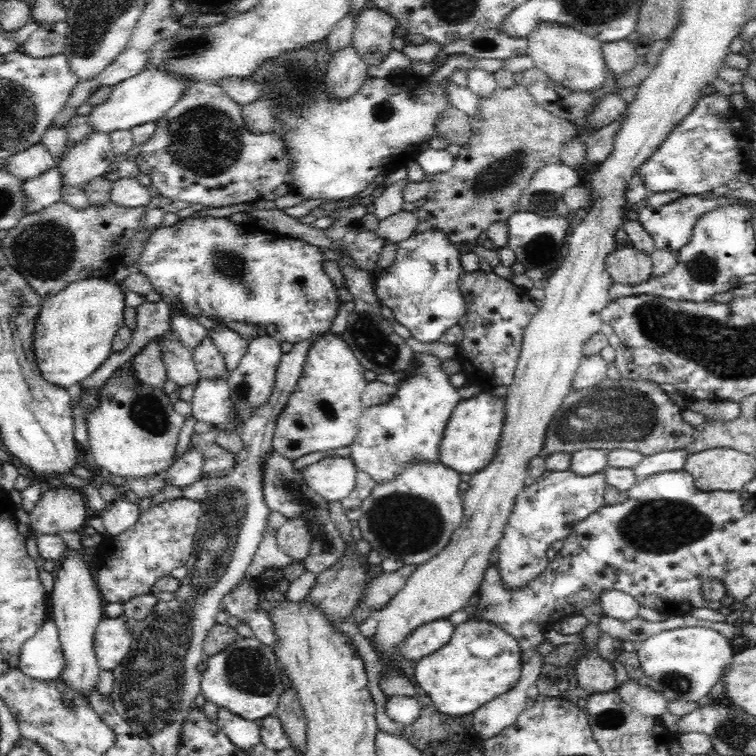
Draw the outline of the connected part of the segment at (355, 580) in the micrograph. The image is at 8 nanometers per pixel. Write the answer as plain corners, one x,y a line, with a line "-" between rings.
335,501
334,503
330,503
329,508
332,521
334,521
340,536
343,537
347,546
345,548
345,553
340,557
340,560
337,560
336,564
333,564
334,566
324,570
324,572
317,576
316,585
310,590
309,594
304,598
304,601
306,601
306,603
314,603
314,605
318,605
320,611
326,615
326,619
334,625
334,629
339,631
338,623
342,619
347,618
352,620
352,610
360,605
361,594
364,592
368,583
366,582
366,572
362,570
360,561
358,561
358,558
354,553
356,544
351,535
354,522
350,522
350,518
346,517
341,502

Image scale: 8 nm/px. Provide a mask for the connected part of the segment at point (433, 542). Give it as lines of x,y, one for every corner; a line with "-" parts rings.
416,461
398,472
394,480
376,484
371,494
364,500
361,516
357,521
361,538
370,543
372,549
390,560
401,560
404,564
418,567
436,556
448,543
452,533
464,520
463,495
460,494
460,473
432,462

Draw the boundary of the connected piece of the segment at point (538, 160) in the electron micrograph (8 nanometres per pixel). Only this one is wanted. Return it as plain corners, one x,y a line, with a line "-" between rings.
519,84
513,89
499,87
487,99
480,97
480,112
471,117
470,122
472,138
466,144
460,145
458,156
450,170
434,175
430,181
427,199
417,203
413,210
419,220
415,234
430,229
440,230
461,253
474,250
480,234
490,224
506,221
513,212
518,211
522,191
530,184
534,172
547,164
562,163
560,153
564,143
581,133
574,121
558,118
544,111
544,108
534,101
530,92

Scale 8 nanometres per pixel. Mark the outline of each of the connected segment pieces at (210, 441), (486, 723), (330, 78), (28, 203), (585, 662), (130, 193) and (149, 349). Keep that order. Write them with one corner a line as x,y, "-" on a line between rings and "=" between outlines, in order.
204,432
198,436
196,440
196,449
200,451
204,466
202,466
202,480
207,477
224,477
235,464
235,454
220,448
216,444
217,434
212,432
=
536,651
529,662
522,665
520,678
512,690
472,713
474,730
480,740
496,736
501,730
516,722
517,717
526,708
528,697
535,691
542,666
543,657
=
352,45
337,50
329,60
322,80
327,98
346,100
354,96
368,78
368,67
=
56,160
46,172
23,182
25,214
40,212
43,208
48,208
50,204
61,200
62,183
59,162
60,160
=
597,654
582,657
576,666
577,683
588,696
610,692
616,689
616,671
612,662
=
118,178
112,183
110,201
126,208
147,206
152,197
148,189
149,184
141,178
=
154,338
144,348
140,348
140,352
136,352
136,356
132,356
129,362
124,365
132,365
134,377
140,383
146,383
150,387
156,387
164,390
164,383
167,382
167,368
163,361
163,353
159,344
161,340

